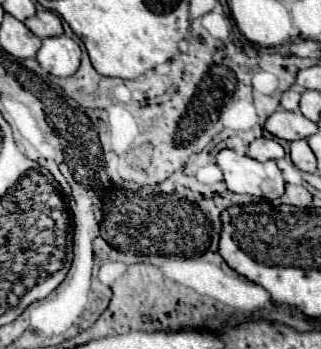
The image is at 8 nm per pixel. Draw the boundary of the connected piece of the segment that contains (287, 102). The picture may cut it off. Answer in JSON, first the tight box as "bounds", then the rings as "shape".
{"bounds":[281,89,299,111],"shape":[[[287,89],[281,97],[281,107],[287,109],[287,111],[299,111],[299,93],[293,91],[293,89]]]}

